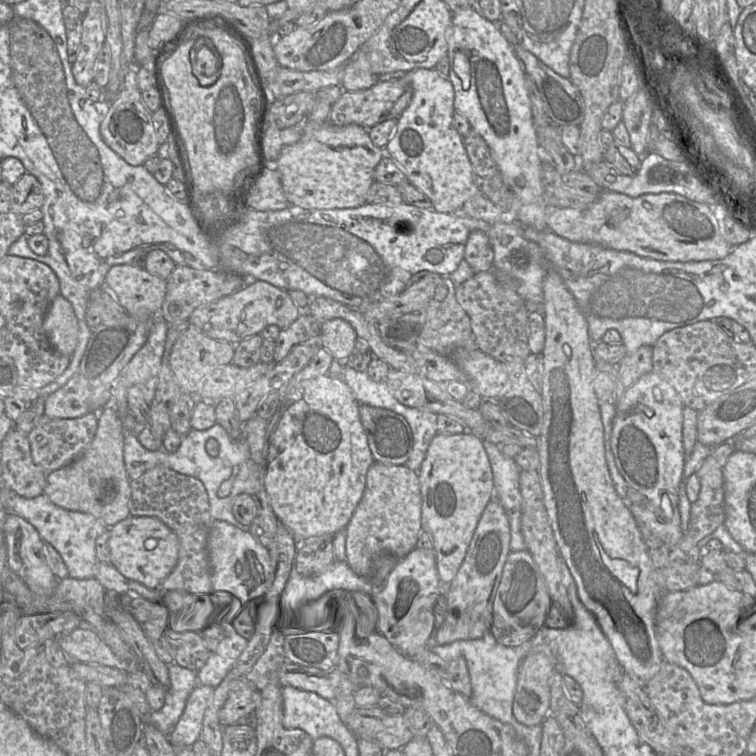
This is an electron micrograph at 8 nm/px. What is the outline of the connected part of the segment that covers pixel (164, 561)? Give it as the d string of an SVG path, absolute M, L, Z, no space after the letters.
M128 517L105 533L111 565L129 582L148 590L161 590L174 576L179 539L164 523L149 517Z

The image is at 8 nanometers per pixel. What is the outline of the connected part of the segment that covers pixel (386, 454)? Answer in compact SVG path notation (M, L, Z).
M359 404L359 415L375 463L404 466L413 448L407 420L388 409Z

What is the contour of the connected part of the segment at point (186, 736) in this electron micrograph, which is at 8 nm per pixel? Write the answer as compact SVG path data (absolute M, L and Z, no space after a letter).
M197 685L190 694L185 710L168 738L178 750L200 740L204 713L214 693L213 687Z

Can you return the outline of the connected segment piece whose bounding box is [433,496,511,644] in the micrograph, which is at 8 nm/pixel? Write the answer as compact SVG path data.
M495 496L486 506L478 522L462 569L448 591L448 616L441 629L433 635L435 644L447 644L490 632L502 595L510 542L510 522L506 511Z

